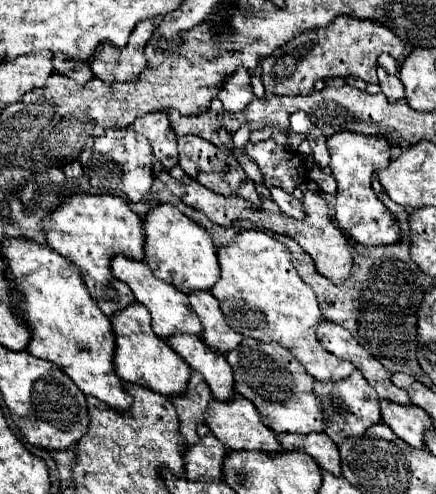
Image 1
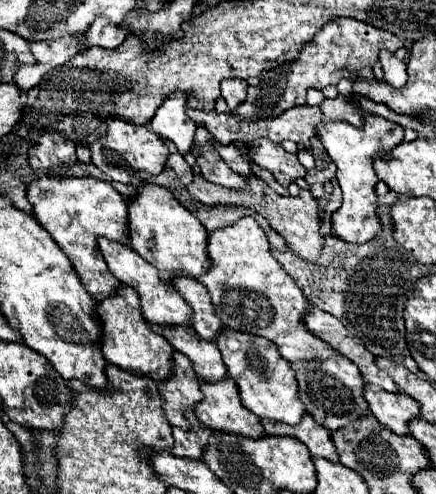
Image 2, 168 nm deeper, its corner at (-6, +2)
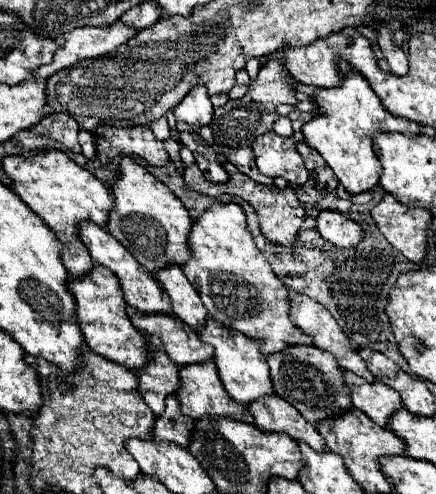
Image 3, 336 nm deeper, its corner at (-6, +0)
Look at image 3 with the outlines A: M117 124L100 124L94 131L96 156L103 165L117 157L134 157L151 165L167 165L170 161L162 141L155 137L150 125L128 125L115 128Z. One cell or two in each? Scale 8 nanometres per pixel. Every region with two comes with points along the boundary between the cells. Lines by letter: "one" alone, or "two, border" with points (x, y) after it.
A: one

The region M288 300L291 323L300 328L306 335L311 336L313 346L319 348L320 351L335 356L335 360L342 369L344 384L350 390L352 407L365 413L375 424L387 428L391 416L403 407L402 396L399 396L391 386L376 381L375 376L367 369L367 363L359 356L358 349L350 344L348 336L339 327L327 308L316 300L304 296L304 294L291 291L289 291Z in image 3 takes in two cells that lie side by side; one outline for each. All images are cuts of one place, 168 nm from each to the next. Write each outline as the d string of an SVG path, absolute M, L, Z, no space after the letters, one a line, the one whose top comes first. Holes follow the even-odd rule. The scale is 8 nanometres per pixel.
M289 291L288 300L291 323L300 328L306 335L311 336L313 346L319 348L320 351L328 352L328 354L335 356L335 360L337 360L341 369L352 372L360 376L360 378L367 380L367 382L376 381L375 376L367 369L367 363L359 356L358 349L350 344L348 336L339 327L339 324L337 324L327 308L323 307L316 300L304 296L304 294L291 291Z
M344 369L342 376L350 390L352 407L358 408L380 427L387 428L391 416L403 407L402 396L383 382L367 382Z

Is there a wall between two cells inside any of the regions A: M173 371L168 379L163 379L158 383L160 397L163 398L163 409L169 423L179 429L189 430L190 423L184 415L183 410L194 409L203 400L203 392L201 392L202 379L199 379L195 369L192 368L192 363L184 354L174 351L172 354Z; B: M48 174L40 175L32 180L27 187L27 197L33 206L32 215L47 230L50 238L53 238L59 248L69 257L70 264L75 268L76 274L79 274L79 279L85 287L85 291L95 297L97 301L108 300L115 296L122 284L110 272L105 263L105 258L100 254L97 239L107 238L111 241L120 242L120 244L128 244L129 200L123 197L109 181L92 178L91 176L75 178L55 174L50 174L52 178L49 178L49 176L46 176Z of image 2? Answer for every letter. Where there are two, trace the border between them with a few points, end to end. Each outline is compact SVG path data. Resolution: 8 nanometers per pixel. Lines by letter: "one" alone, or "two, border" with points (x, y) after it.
A: one
B: one

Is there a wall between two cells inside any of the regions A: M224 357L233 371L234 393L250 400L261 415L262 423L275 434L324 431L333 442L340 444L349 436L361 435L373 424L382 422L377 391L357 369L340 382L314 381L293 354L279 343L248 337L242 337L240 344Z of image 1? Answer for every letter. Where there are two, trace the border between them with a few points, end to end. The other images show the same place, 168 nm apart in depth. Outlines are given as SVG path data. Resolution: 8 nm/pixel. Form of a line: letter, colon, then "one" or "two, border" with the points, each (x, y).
A: two, border (314, 381), (312, 393), (321, 406), (325, 422), (324, 431)

